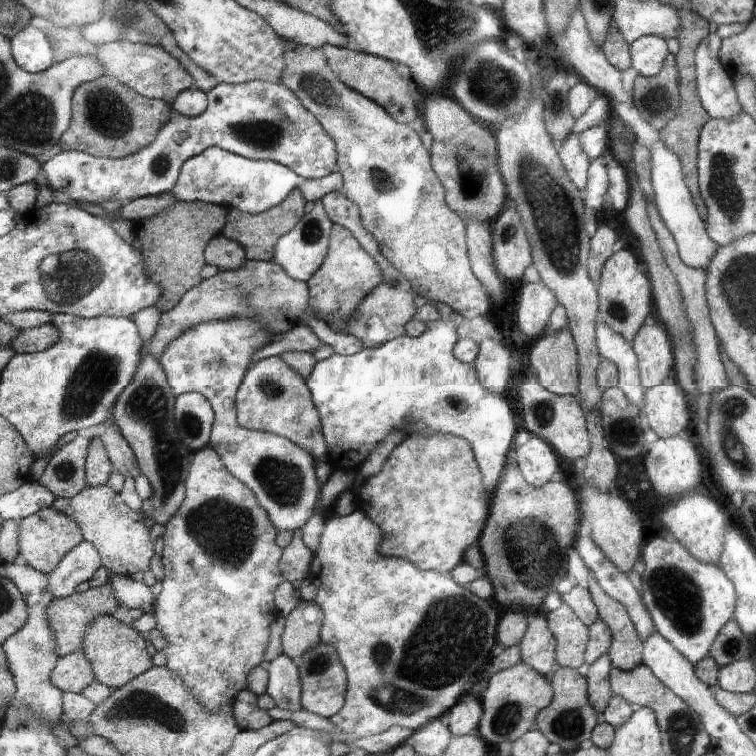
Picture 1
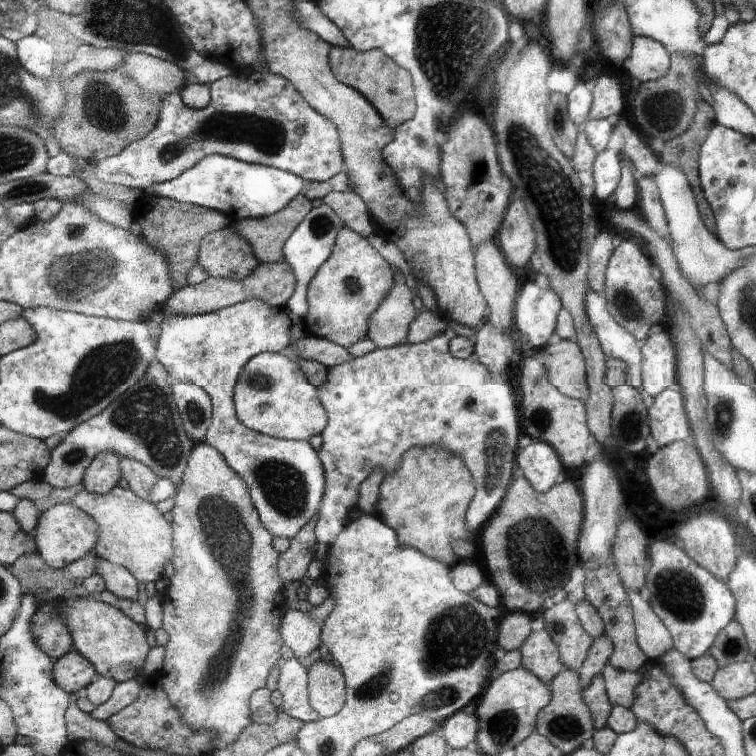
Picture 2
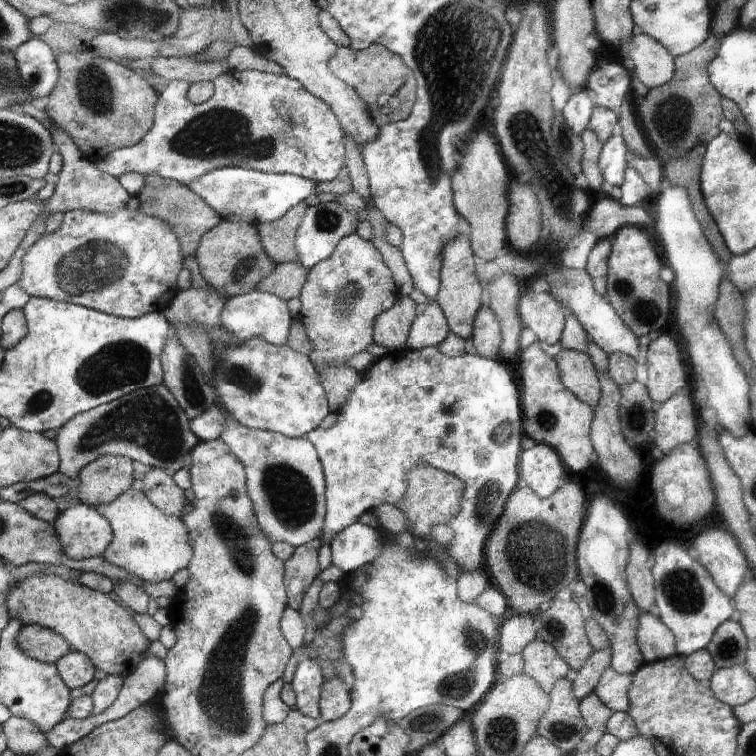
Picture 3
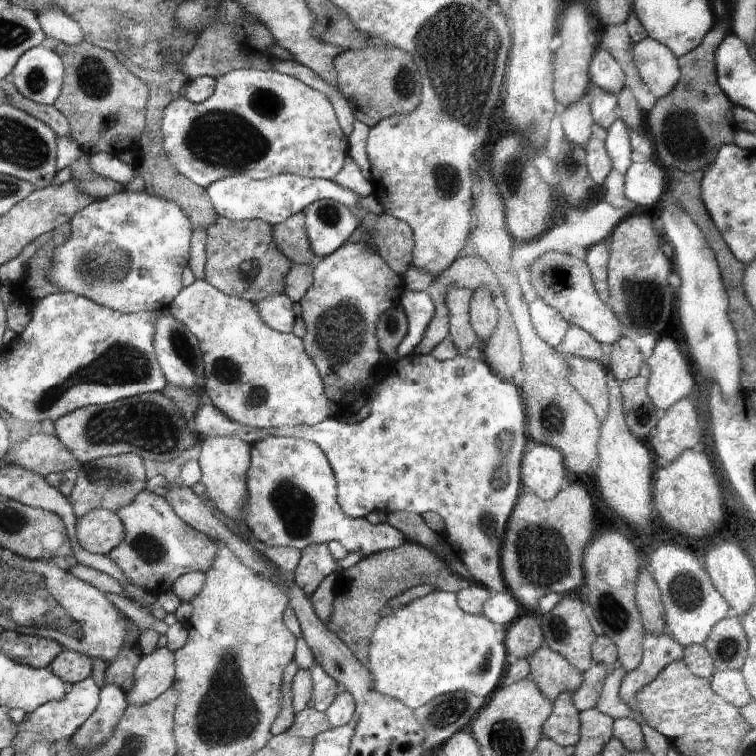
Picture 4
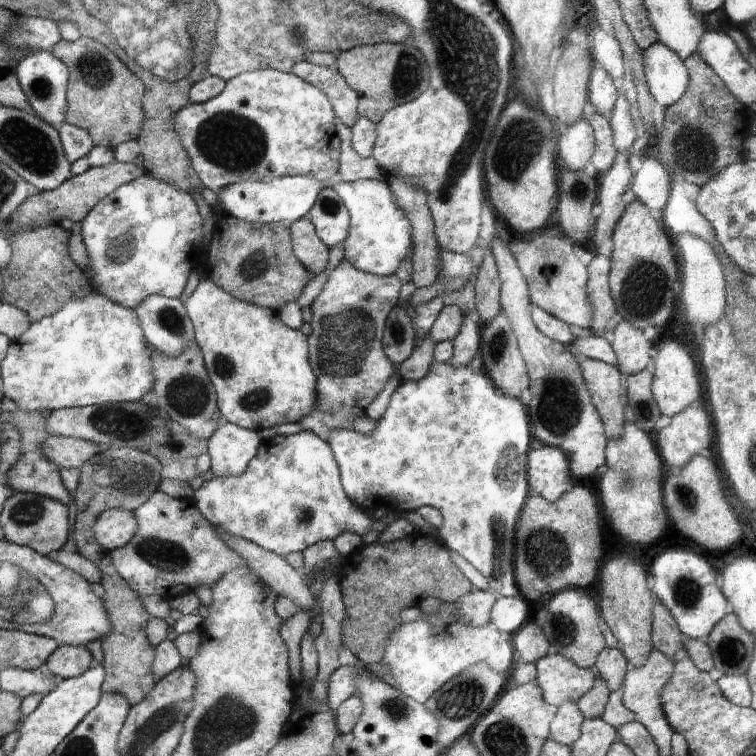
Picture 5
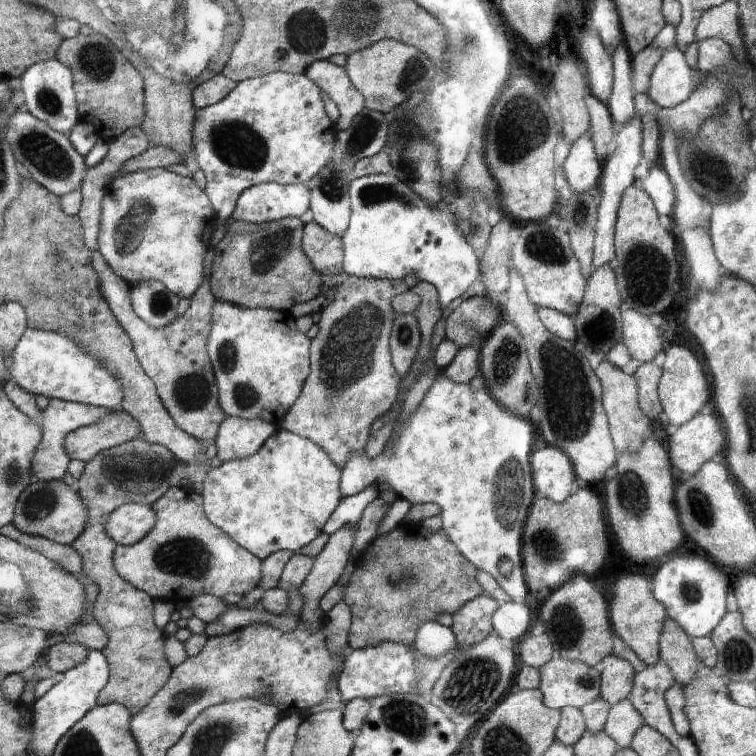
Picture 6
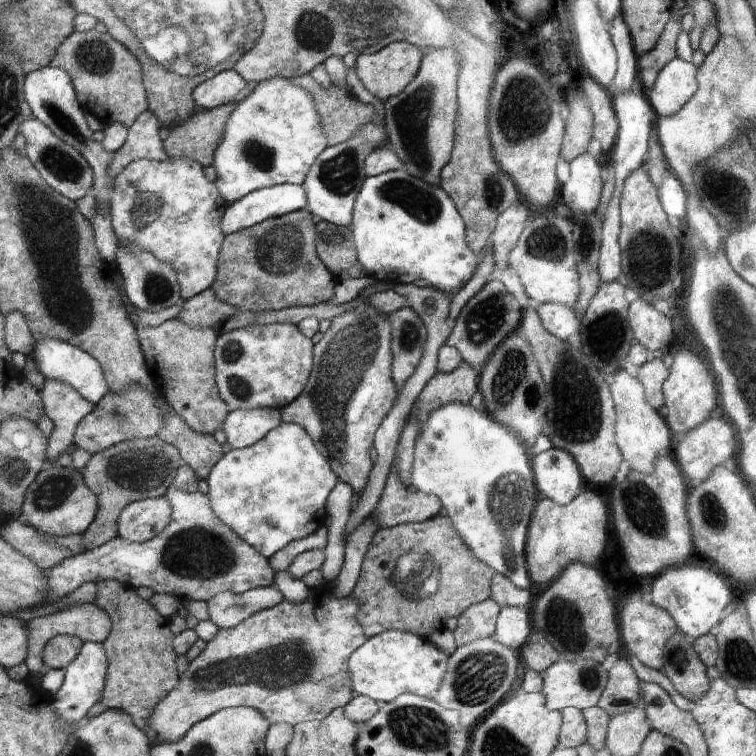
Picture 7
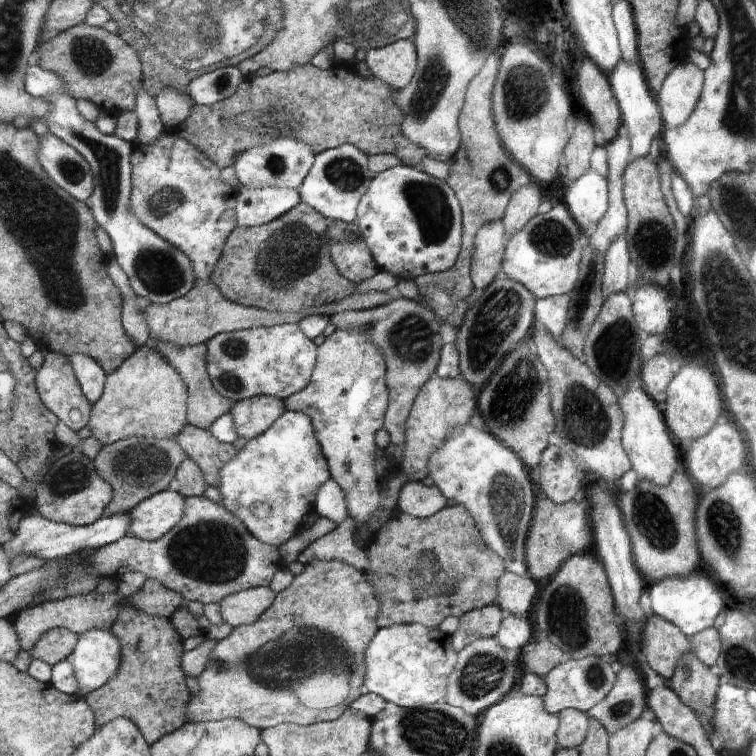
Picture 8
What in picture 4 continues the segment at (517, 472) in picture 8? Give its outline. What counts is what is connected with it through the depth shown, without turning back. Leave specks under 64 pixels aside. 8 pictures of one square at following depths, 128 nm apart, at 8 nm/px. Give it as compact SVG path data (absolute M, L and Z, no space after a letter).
M432 353L425 355L410 355L398 359L393 364L388 364L386 373L383 374L382 382L374 394L374 400L370 402L370 414L367 418L362 419L356 424L341 423L332 418L324 419L322 423L307 427L305 425L298 425L294 427L276 427L273 429L257 429L248 425L240 424L239 422L230 420L224 416L218 408L211 402L206 401L204 406L194 414L192 426L195 433L204 436L238 436L242 440L250 444L260 442L270 435L280 435L282 437L294 437L296 439L312 440L316 444L320 444L320 448L327 454L328 460L331 462L332 469L335 472L335 478L338 481L339 488L339 504L343 506L344 512L348 516L356 518L365 518L367 514L372 511L382 510L389 511L404 511L409 513L416 513L422 515L426 511L439 514L444 521L443 537L447 542L449 551L453 553L472 574L472 579L481 585L485 585L491 594L502 594L507 591L507 582L503 572L503 544L505 543L504 528L508 526L508 520L511 518L512 506L519 502L518 490L520 490L520 460L524 454L524 444L526 444L526 414L520 402L520 394L518 394L518 387L514 386L514 382L506 382L503 377L496 376L494 370L490 370L490 366L484 362L484 358L474 359L463 355L456 355L454 358L448 360L436 360Z

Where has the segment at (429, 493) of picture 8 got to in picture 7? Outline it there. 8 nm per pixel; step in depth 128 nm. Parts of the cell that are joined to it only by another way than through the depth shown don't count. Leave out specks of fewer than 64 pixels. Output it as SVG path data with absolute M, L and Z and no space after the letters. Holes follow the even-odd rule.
M402 306L390 315L392 352L396 352L396 388L407 386L427 352L427 326L410 306ZM396 448L396 454L394 454L394 459L392 460L392 465L390 466L390 471L388 474L388 478L385 482L384 490L382 491L382 496L380 497L380 502L376 505L374 509L374 520L376 520L376 524L378 524L378 529L393 527L398 524L406 524L412 522L424 522L425 520L432 519L434 516L438 515L443 504L442 501L437 496L432 496L432 494L424 494L424 492L418 492L415 488L409 488L408 486L402 484L397 472L397 463L396 456L398 452L398 448Z

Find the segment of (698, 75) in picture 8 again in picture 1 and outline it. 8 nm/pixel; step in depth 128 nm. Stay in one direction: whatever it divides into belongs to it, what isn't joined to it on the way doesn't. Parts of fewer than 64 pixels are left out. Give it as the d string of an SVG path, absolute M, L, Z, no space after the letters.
M656 35L641 36L632 41L629 48L632 68L645 77L658 75L670 54L663 37Z

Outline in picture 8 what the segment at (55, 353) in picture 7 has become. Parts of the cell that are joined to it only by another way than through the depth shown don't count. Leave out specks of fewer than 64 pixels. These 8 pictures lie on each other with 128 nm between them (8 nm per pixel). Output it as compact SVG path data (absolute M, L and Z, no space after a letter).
M69 354L75 376L82 385L83 393L91 404L98 402L102 398L103 388L106 386L107 373L98 361L82 354Z

